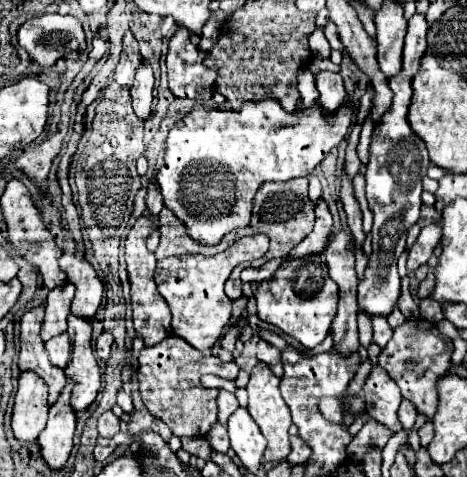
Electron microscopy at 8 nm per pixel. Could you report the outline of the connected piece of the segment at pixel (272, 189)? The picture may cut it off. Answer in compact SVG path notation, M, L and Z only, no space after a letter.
M297 178L289 182L267 182L259 188L253 200L253 218L249 226L235 230L233 234L249 236L249 234L267 234L271 240L269 252L273 252L273 258L287 256L311 230L315 222L315 204L307 196L307 178Z

